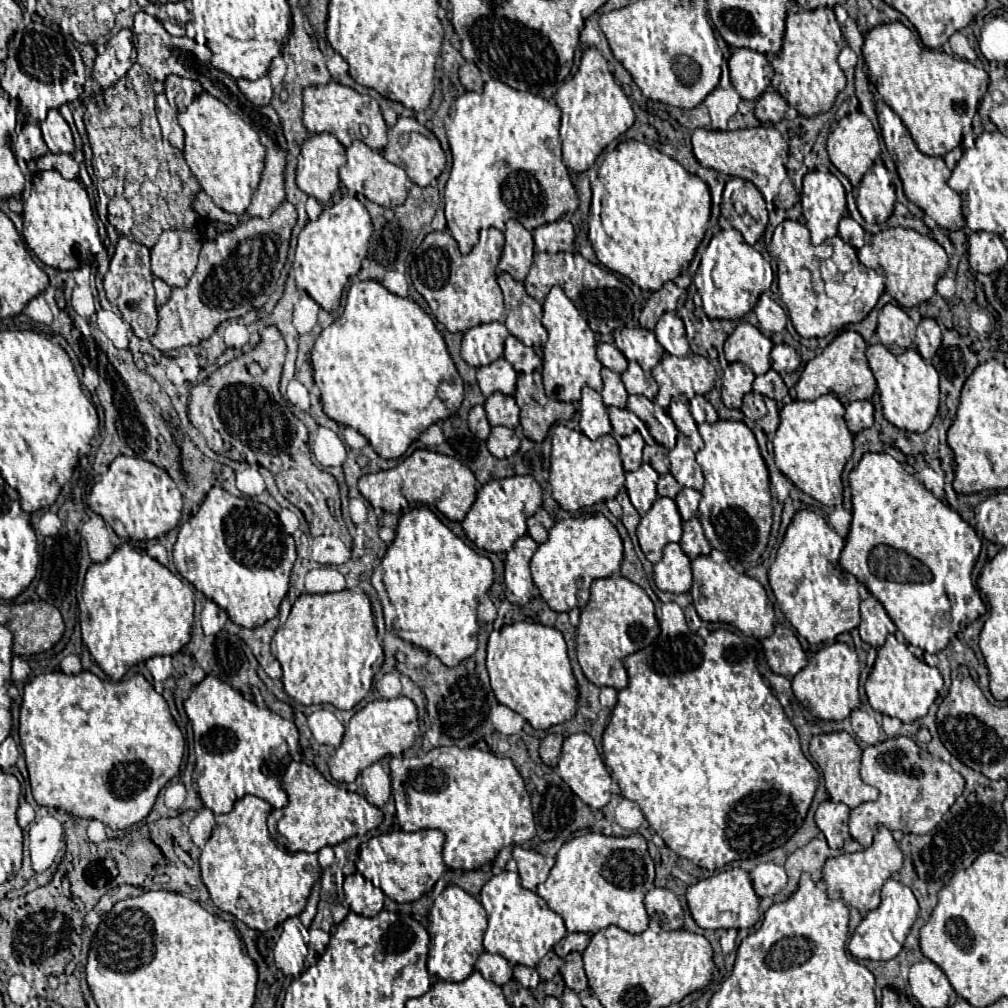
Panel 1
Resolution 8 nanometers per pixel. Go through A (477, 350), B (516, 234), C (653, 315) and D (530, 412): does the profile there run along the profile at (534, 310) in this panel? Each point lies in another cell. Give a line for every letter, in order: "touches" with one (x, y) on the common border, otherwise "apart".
A: touches (506, 327)
B: touches (510, 276)
C: apart
D: apart

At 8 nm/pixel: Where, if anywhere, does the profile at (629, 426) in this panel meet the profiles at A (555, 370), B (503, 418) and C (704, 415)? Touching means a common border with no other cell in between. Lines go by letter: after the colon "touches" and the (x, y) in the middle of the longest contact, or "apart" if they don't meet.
A: apart
B: apart
C: apart

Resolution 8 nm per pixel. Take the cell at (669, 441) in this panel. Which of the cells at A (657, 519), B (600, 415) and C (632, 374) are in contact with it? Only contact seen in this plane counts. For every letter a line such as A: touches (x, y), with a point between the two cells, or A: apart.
A: apart
B: apart
C: touches (642, 395)

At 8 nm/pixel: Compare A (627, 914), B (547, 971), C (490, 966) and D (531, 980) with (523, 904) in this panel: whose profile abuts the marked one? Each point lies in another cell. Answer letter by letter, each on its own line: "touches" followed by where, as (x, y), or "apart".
A: touches (552, 910)
B: touches (544, 956)
C: touches (499, 955)
D: touches (524, 965)

